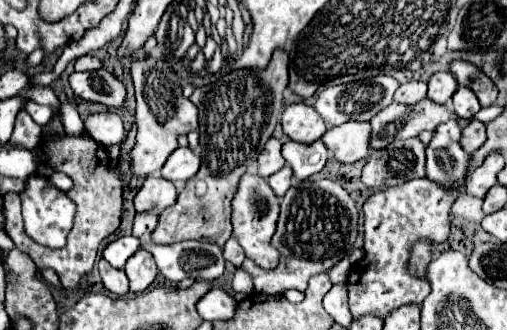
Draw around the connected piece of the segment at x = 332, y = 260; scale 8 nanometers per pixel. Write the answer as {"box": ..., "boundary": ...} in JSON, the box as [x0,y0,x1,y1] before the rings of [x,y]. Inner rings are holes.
{"box":[242,180,358,296],"boundary":[[[306,180],[296,188],[290,188],[282,198],[278,230],[272,238],[272,246],[280,252],[280,266],[276,270],[262,270],[252,260],[244,260],[242,268],[254,280],[254,292],[276,296],[290,288],[304,292],[308,280],[320,272],[328,272],[344,256],[350,254],[358,238],[358,210],[348,194],[320,194],[320,184]]]}

